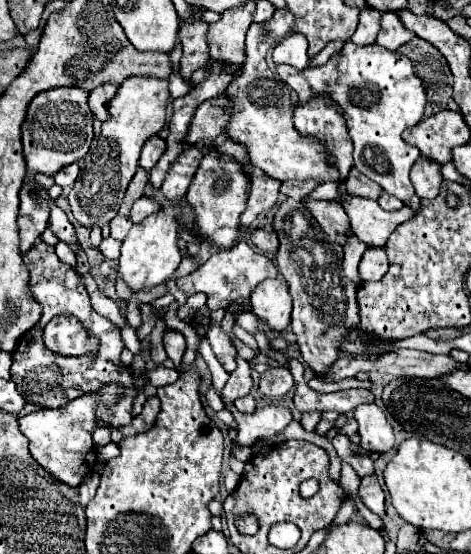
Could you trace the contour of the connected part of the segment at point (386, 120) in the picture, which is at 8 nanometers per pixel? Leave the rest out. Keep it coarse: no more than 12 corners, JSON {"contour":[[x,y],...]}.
{"contour":[[348,40],[324,66],[276,72],[330,94],[354,166],[404,204],[420,158],[402,132],[426,90],[408,56]]}

